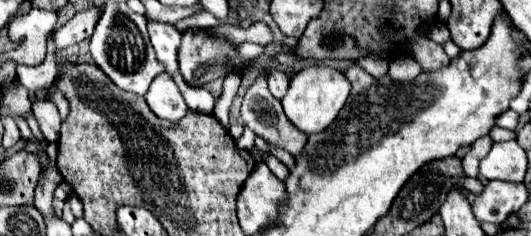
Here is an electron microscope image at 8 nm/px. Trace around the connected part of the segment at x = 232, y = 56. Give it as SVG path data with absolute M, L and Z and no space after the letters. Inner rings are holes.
M188 28L182 32L182 42L180 42L180 52L178 52L178 64L180 64L180 74L184 76L188 86L204 86L212 80L226 78L228 74L244 74L254 62L244 60L238 54L238 46L232 44L230 38L218 36L214 28Z

